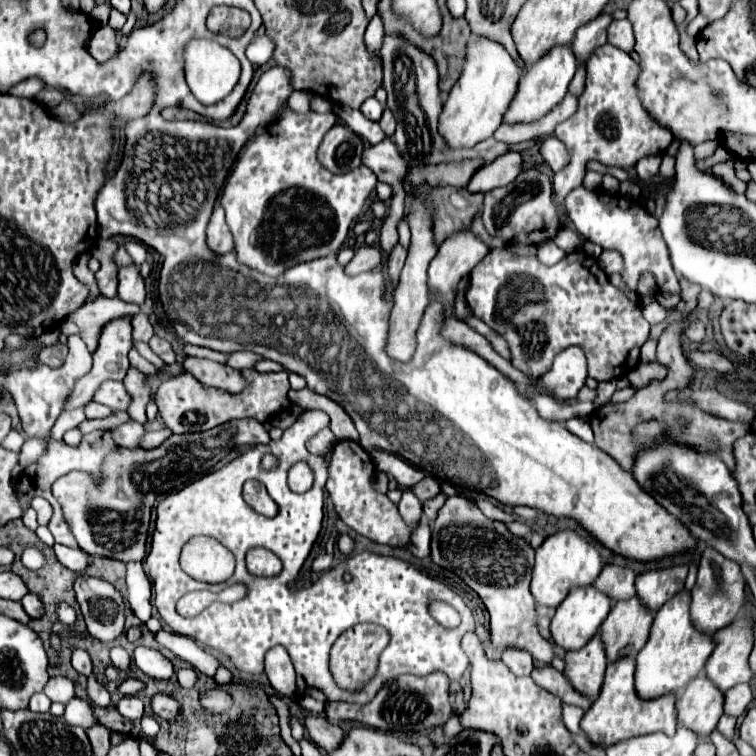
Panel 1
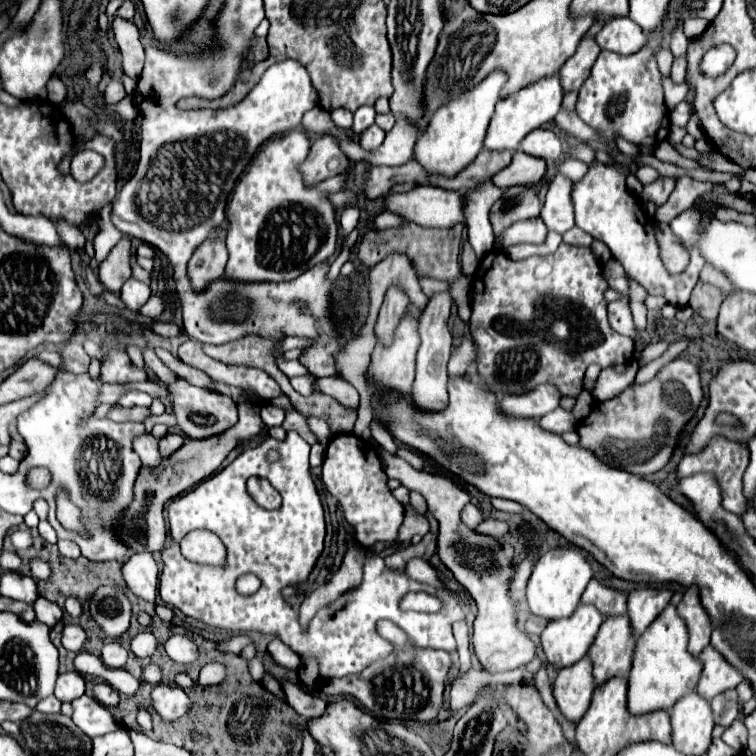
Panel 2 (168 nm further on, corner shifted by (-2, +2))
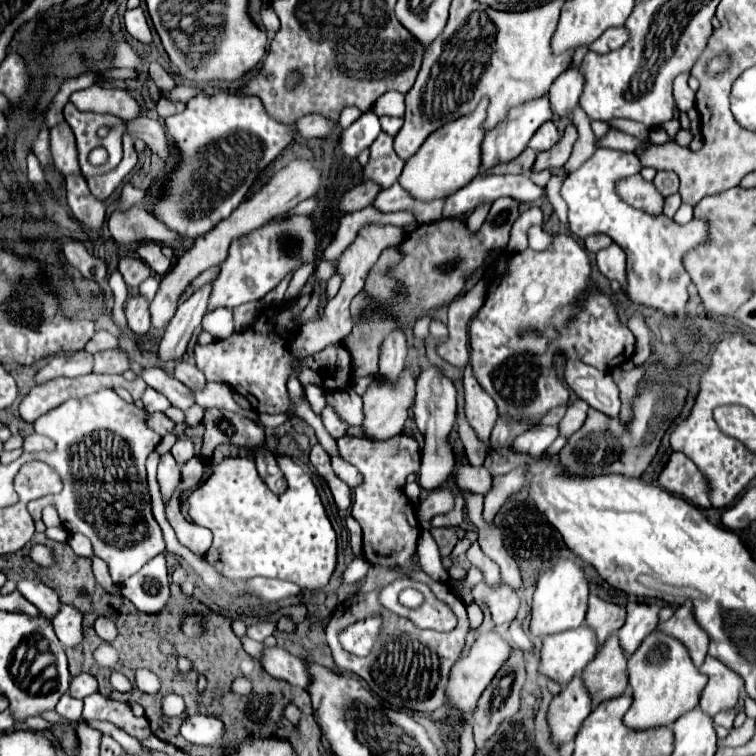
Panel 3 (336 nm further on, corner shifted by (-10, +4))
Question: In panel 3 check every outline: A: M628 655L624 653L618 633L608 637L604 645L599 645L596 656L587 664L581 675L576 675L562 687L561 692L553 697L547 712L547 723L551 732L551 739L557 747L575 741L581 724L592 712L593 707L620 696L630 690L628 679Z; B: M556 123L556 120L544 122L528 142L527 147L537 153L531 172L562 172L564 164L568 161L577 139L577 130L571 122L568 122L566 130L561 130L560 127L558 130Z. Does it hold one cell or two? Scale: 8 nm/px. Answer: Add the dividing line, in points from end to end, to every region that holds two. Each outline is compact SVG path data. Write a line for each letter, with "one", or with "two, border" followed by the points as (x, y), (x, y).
A: two, border (581, 675), (583, 685), (589, 694), (593, 706)
B: two, border (562, 130), (560, 138), (556, 143), (548, 149), (537, 153)

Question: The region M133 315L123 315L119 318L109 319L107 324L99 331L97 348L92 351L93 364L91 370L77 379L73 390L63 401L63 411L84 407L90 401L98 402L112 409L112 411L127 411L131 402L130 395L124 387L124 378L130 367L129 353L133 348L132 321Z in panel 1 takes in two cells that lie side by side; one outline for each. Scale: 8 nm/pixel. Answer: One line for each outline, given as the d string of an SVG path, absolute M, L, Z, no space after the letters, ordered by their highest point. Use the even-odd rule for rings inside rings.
M123 315L119 318L109 319L107 324L102 327L102 331L99 331L99 340L97 348L92 351L93 364L91 370L77 379L73 390L66 397L66 401L63 401L63 411L74 410L84 407L86 403L93 401L95 390L98 390L99 386L104 381L124 381L126 373L130 367L129 353L133 348L132 334L132 321L133 315Z
M108 380L95 390L93 401L110 407L112 411L127 411L131 399L130 395L127 395L123 381Z

